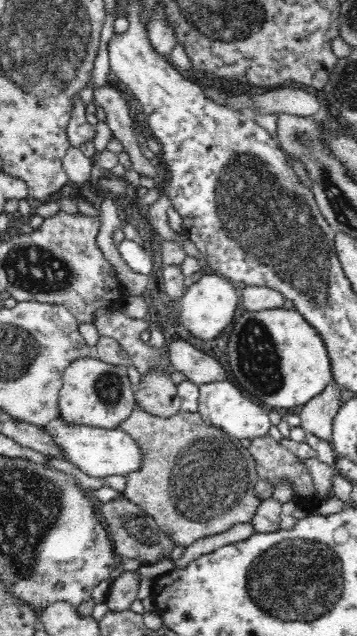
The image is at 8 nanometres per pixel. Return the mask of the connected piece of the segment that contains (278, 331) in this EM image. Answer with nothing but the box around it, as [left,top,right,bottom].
[226,310,332,410]

